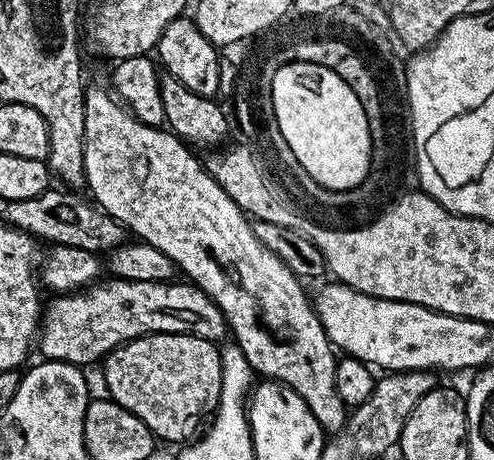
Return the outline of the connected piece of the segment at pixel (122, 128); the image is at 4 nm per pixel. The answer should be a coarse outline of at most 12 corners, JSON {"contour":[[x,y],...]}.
{"contour":[[88,86],[85,183],[326,434],[349,411],[299,276],[170,130]]}

